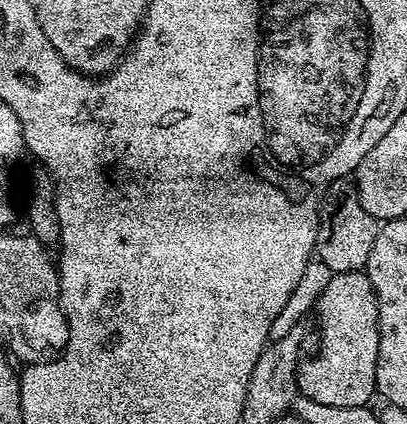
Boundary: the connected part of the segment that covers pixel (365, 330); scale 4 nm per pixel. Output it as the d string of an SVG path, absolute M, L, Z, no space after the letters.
M364 271L334 273L331 283L319 295L315 306L315 318L321 328L321 346L310 361L302 360L297 367L296 388L300 395L317 403L332 407L368 406L377 393L377 360L379 359L379 311L375 291Z

